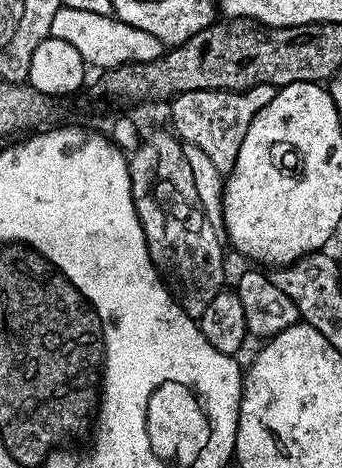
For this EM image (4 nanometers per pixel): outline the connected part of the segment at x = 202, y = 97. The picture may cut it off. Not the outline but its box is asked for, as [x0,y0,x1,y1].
[169,84,276,176]

